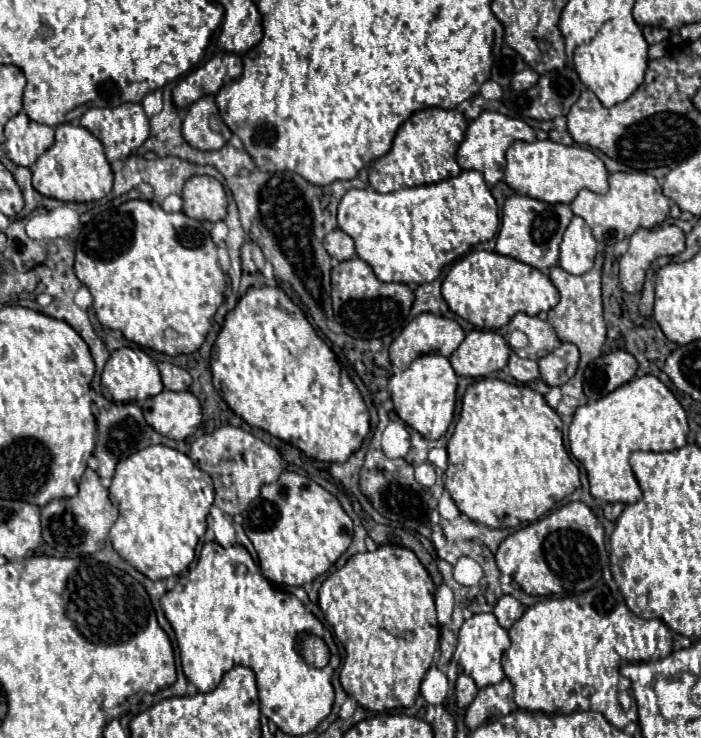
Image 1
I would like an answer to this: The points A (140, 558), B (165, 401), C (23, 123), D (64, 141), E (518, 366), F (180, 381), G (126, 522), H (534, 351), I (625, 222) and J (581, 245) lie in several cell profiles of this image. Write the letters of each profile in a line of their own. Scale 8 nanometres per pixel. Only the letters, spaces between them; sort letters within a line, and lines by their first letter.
A G
B
C
D
E
F
H
I
J

